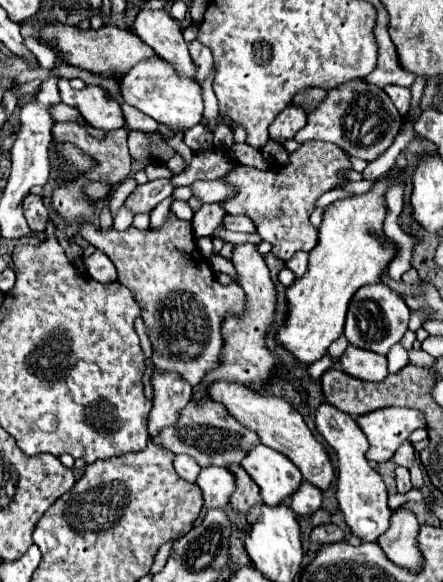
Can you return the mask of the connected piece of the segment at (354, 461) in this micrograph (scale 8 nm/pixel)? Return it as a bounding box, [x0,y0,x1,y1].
[315,403,391,541]

